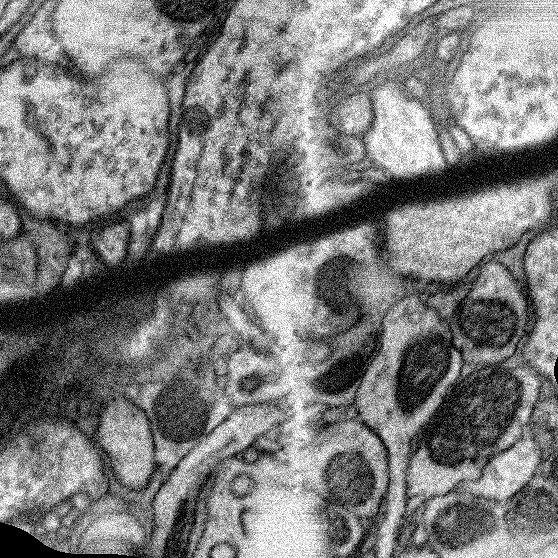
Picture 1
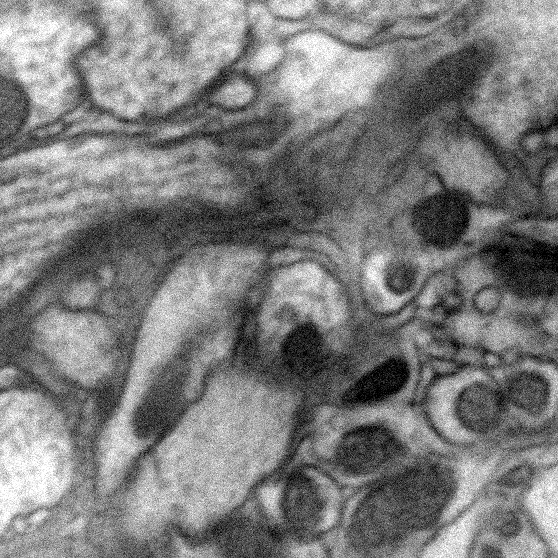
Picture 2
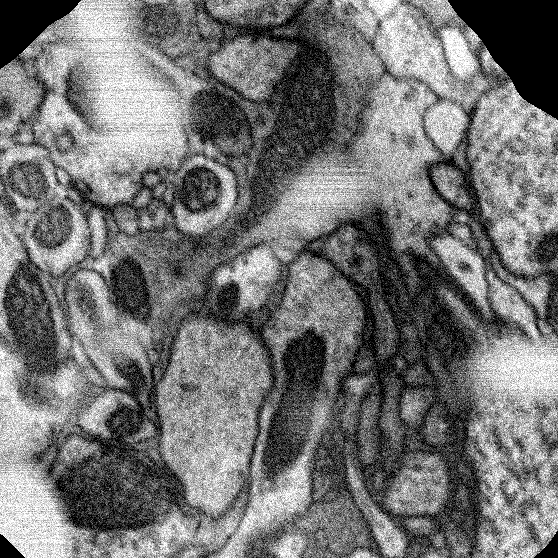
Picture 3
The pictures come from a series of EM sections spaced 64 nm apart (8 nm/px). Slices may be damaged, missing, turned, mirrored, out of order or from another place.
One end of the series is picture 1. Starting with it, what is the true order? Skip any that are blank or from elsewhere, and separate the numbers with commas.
1, 2, 3

